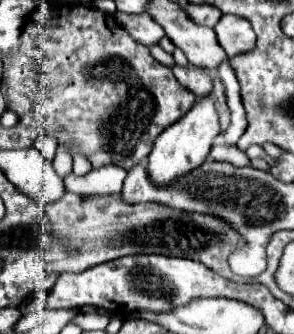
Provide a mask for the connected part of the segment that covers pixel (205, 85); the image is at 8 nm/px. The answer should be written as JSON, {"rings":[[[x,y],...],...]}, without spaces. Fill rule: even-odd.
{"rings":[[[173,64],[171,70],[177,76],[177,80],[181,80],[181,84],[185,84],[185,88],[189,88],[197,98],[211,94],[211,90],[213,90],[213,78],[209,76],[207,70],[197,68],[193,64],[187,64],[187,66]]]}

